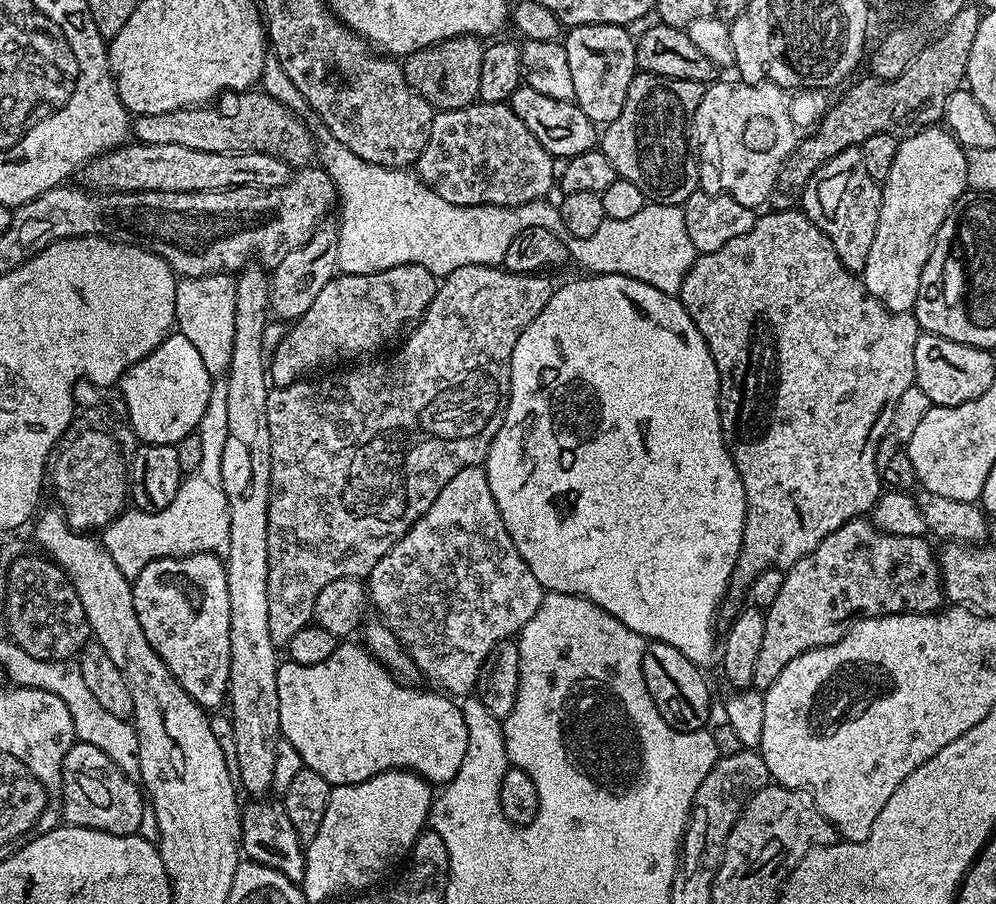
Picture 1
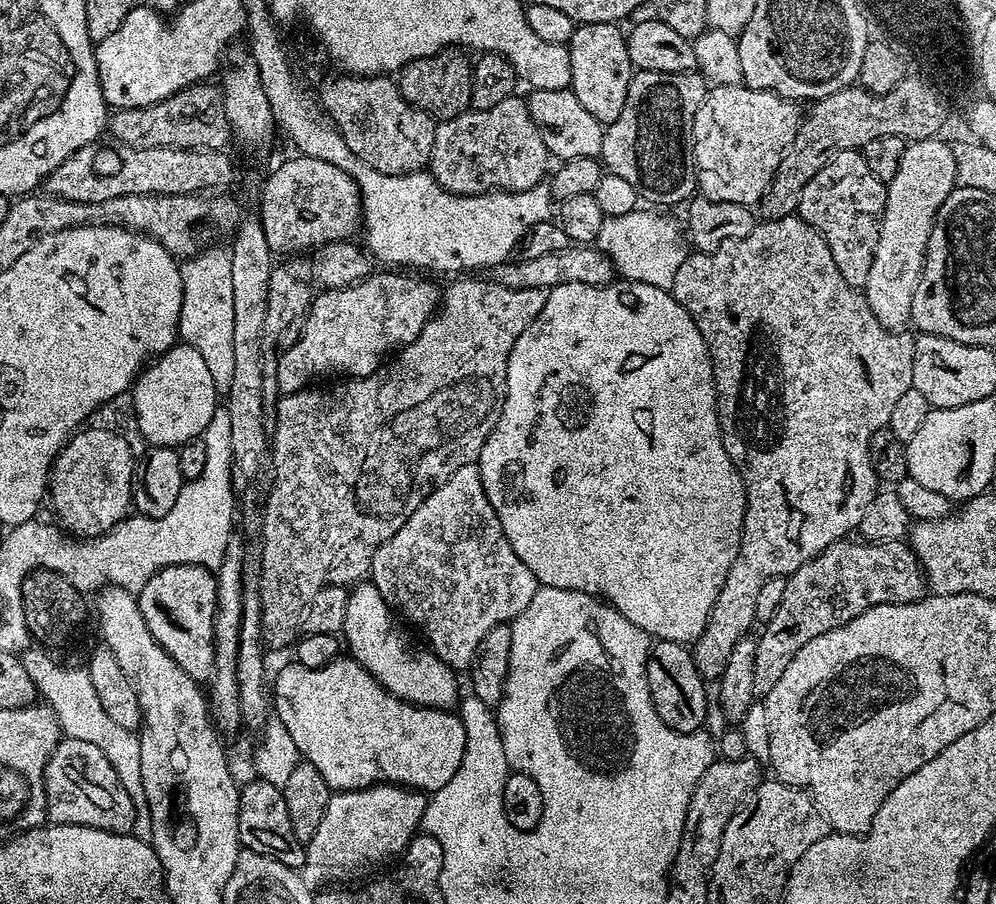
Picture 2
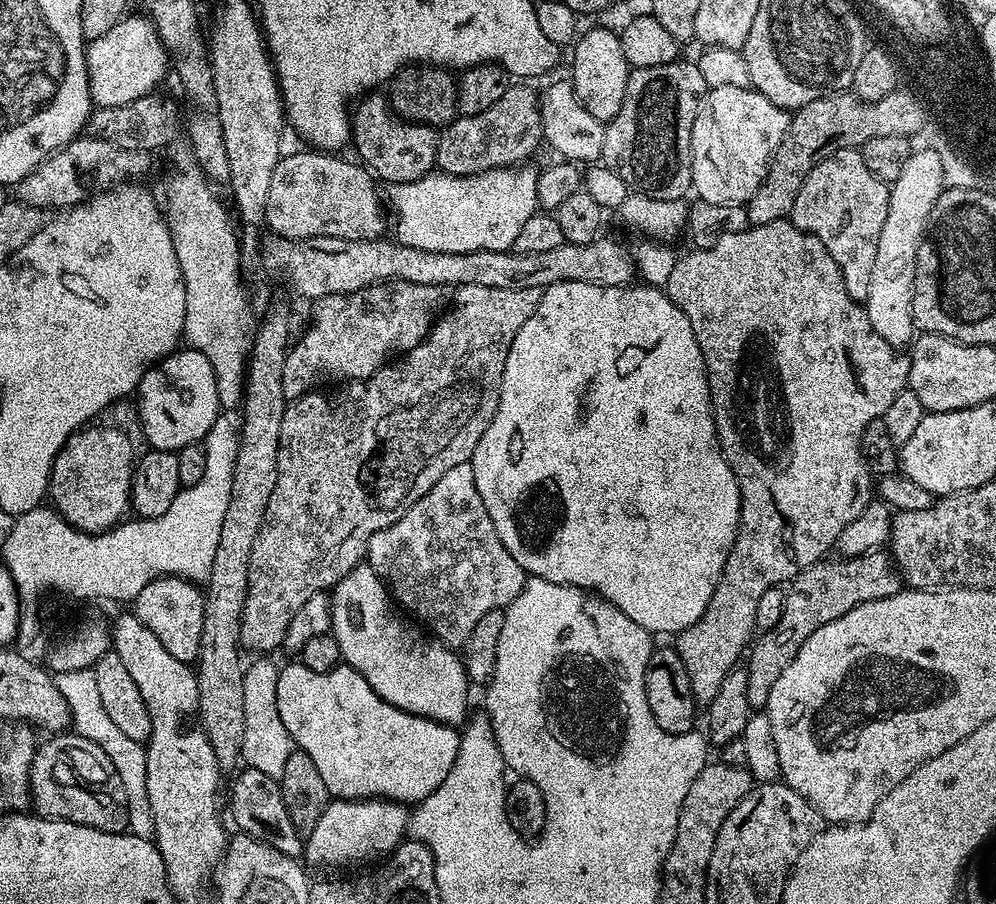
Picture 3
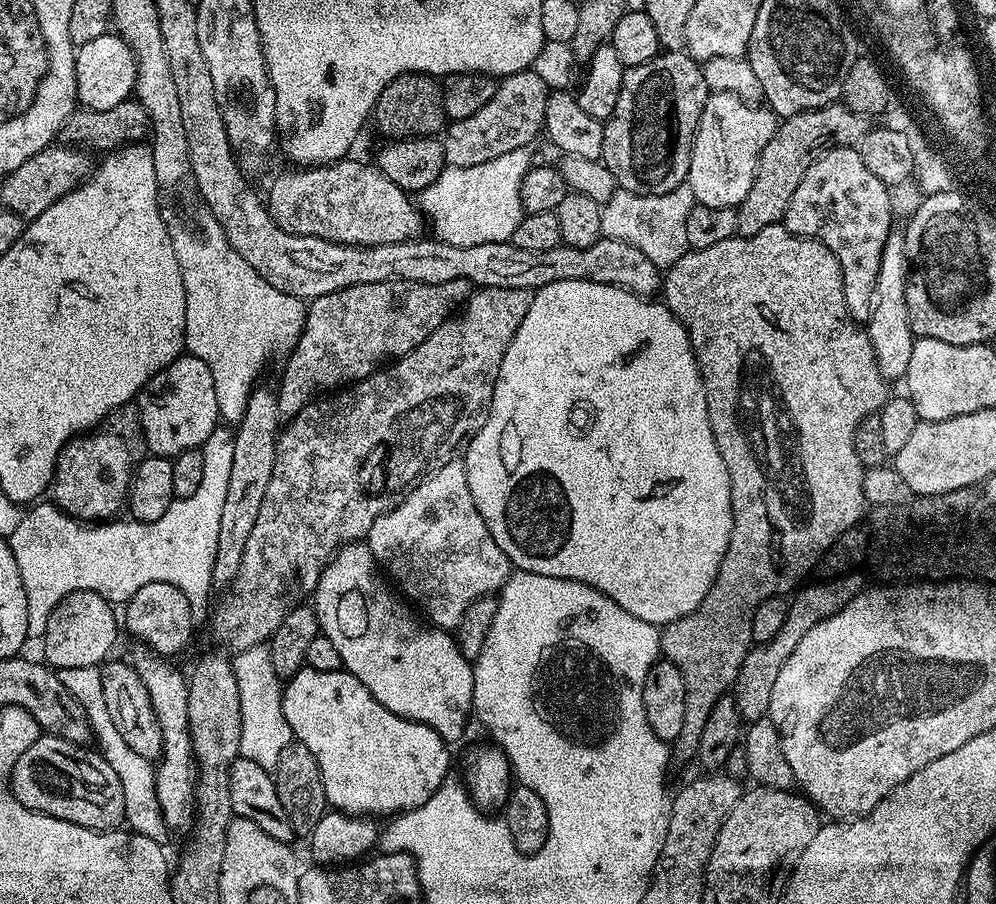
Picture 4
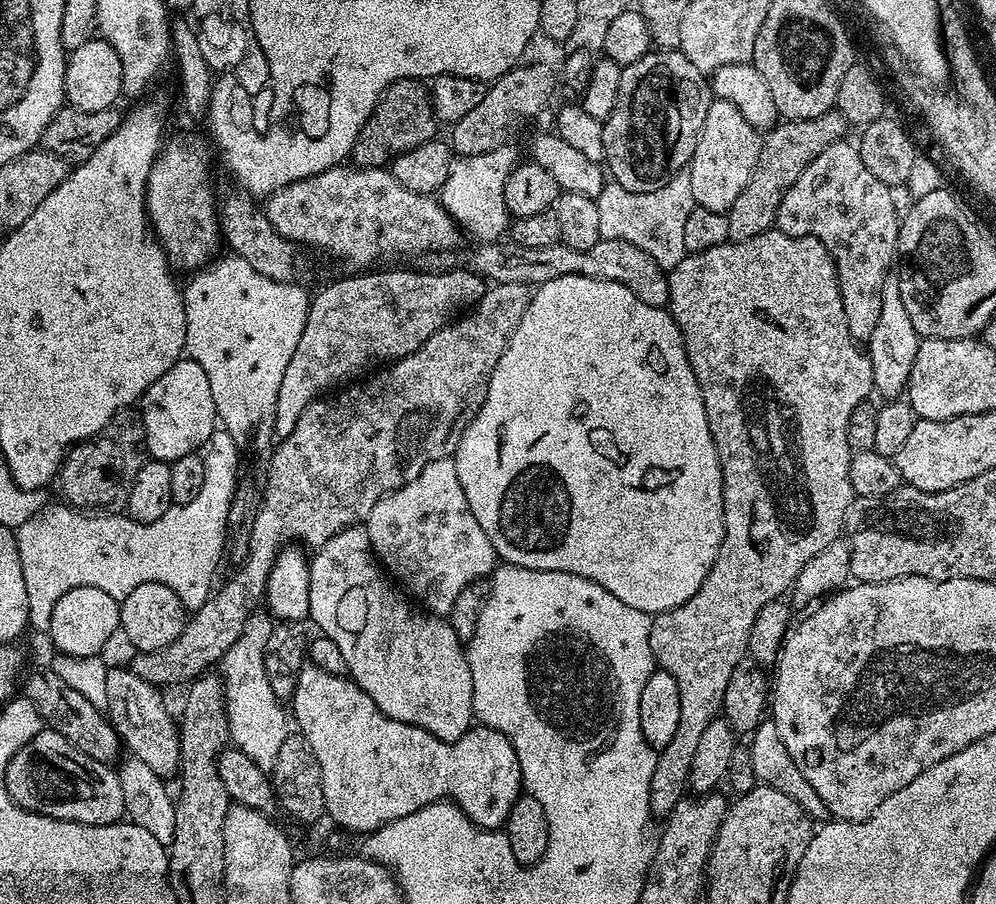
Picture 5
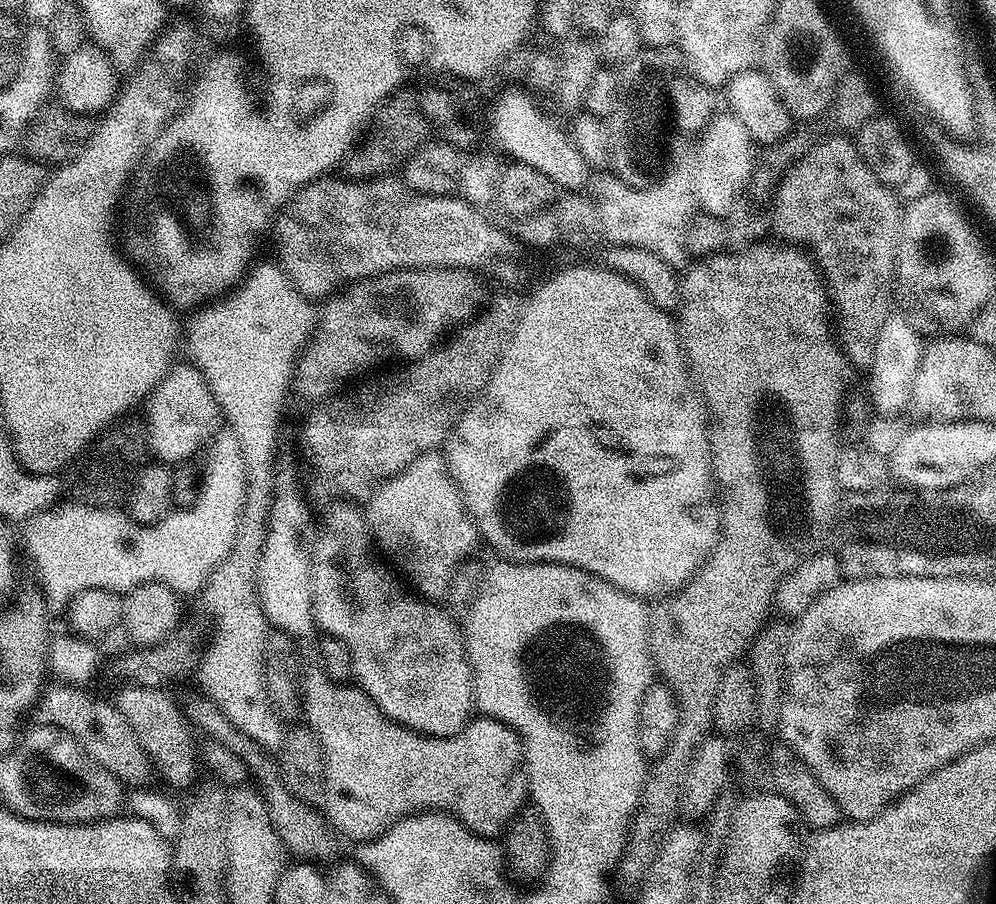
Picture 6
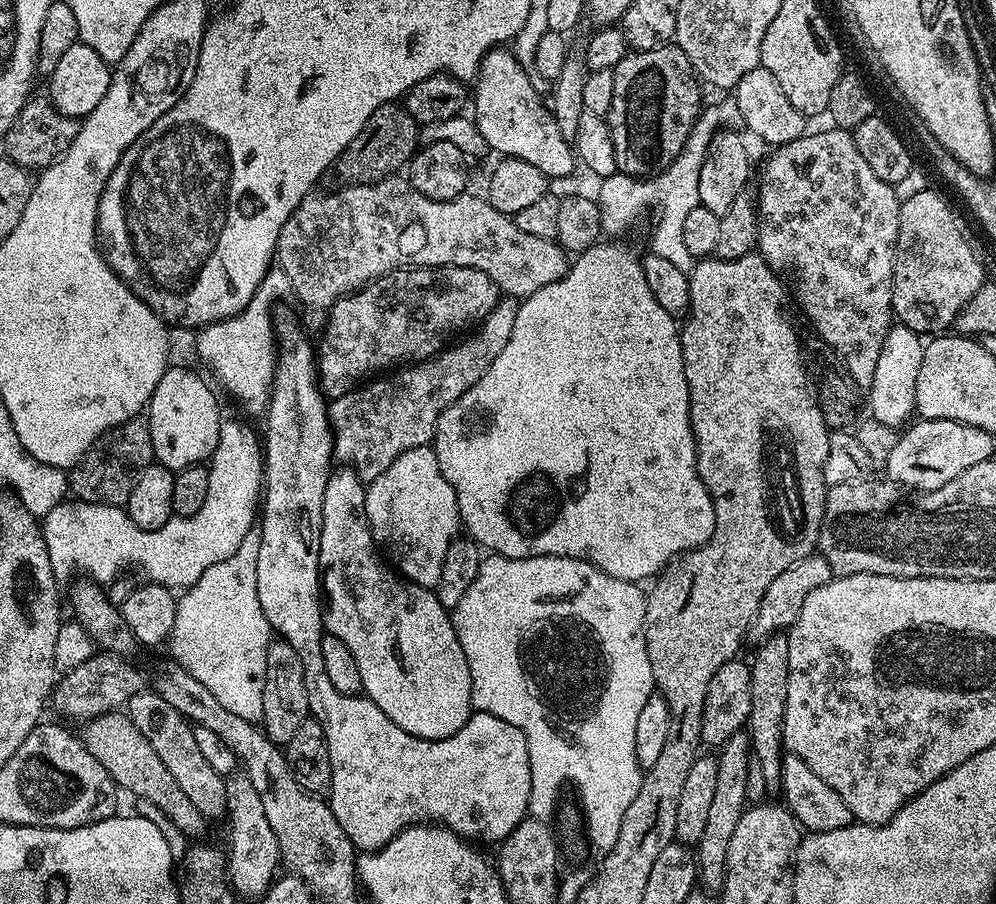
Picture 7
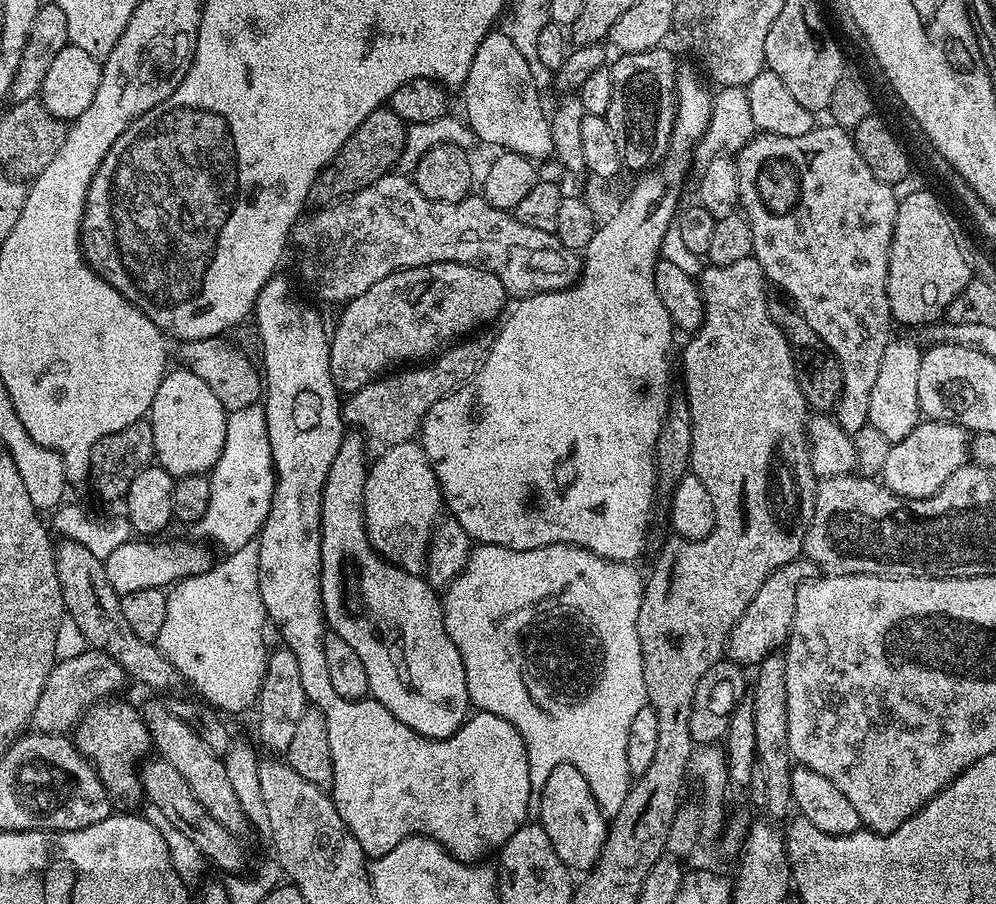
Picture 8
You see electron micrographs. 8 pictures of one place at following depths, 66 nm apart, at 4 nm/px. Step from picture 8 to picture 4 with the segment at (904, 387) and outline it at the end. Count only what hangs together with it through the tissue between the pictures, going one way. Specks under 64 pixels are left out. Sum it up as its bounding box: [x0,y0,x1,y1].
[866,235,914,382]

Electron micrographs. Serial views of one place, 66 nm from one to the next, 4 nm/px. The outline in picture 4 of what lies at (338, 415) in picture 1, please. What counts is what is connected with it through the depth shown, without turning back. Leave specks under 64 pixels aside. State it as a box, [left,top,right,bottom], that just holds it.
[211,288,533,653]

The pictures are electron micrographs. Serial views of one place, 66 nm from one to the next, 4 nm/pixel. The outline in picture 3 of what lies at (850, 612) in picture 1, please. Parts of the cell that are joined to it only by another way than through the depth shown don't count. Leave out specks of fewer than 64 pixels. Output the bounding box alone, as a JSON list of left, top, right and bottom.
[746,550,902,710]

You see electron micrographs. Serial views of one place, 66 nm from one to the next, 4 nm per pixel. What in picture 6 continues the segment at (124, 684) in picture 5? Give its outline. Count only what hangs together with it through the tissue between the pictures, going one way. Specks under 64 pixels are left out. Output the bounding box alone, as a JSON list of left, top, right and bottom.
[114,684,198,789]

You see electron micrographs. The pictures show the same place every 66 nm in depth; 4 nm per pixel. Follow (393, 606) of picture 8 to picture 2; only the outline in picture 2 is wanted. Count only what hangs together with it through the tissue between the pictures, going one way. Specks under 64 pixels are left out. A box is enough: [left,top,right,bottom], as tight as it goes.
[342,582,462,709]

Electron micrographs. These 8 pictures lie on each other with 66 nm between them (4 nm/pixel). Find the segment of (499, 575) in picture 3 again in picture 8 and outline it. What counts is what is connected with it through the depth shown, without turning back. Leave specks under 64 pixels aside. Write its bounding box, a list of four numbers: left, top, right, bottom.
[364,439,442,573]

